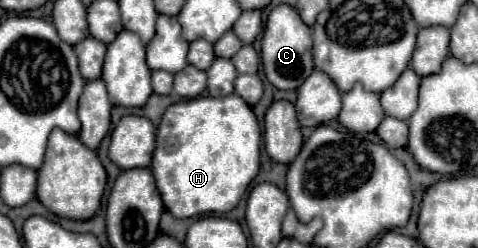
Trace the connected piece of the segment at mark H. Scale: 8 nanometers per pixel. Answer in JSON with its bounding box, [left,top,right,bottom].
[152,93,260,219]

